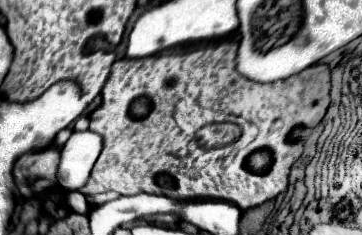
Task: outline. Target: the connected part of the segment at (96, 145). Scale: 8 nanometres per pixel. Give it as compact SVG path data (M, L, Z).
M72 131L62 147L58 181L64 191L78 191L86 185L90 171L102 151L102 137L92 131Z

